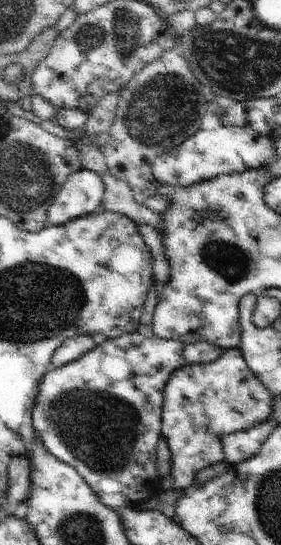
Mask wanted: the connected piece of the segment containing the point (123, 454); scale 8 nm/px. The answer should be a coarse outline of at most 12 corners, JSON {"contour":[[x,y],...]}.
{"contour":[[137,331],[41,379],[45,448],[104,505],[160,493],[164,388],[208,341]]}

